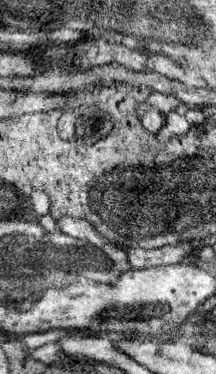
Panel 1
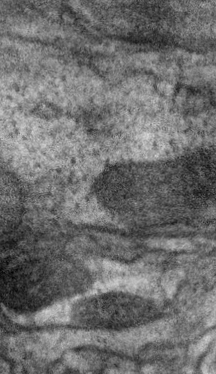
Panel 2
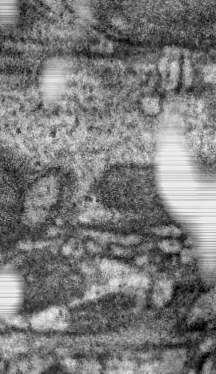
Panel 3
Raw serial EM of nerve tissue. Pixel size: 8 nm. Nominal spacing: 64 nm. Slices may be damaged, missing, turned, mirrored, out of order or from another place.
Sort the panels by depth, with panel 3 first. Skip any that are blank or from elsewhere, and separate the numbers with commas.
3, 2, 1

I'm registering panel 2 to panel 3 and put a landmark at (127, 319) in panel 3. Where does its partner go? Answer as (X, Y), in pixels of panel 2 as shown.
(128, 319)

